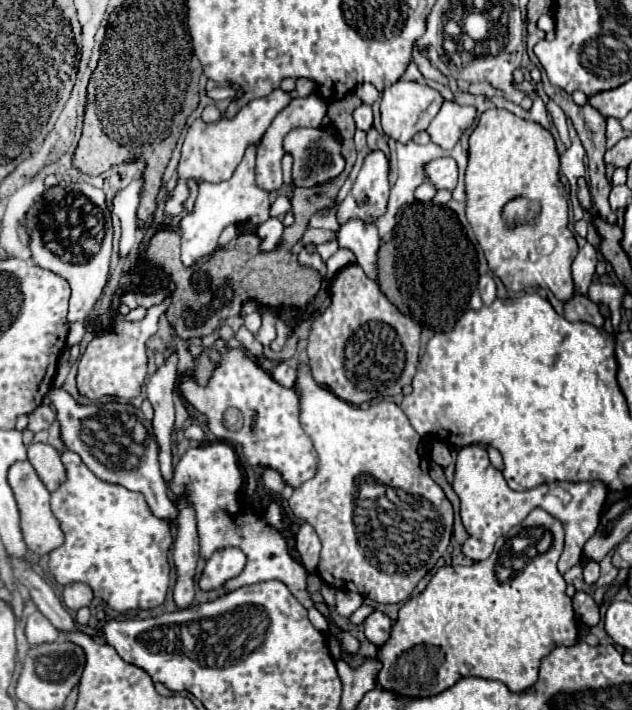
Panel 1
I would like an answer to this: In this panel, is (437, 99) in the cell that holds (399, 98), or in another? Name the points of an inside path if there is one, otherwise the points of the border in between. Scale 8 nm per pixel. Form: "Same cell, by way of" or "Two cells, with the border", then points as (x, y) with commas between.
Same cell, by way of (434, 94)

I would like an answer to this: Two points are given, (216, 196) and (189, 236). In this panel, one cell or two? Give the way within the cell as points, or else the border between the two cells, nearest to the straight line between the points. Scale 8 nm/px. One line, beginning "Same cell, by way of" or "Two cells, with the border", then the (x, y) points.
Same cell, by way of (204, 216)

